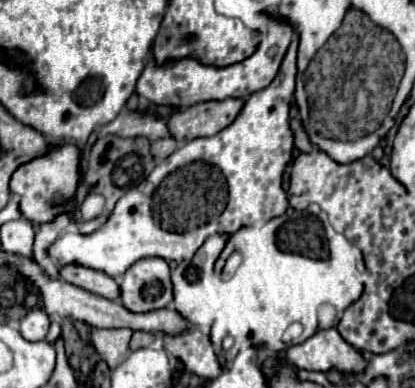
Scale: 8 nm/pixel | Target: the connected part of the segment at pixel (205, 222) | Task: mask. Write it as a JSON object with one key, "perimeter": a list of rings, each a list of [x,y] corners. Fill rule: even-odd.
{"perimeter":[[[298,37],[292,39],[276,79],[250,95],[240,117],[228,129],[212,137],[192,139],[156,165],[146,179],[156,185],[150,197],[142,193],[140,185],[128,189],[98,231],[92,235],[68,231],[56,239],[50,255],[60,265],[78,263],[116,279],[138,259],[162,257],[166,261],[184,261],[210,235],[232,235],[242,225],[264,223],[284,215],[288,199],[282,189],[282,173],[294,145],[288,125],[288,105],[294,93],[296,49]]]}

